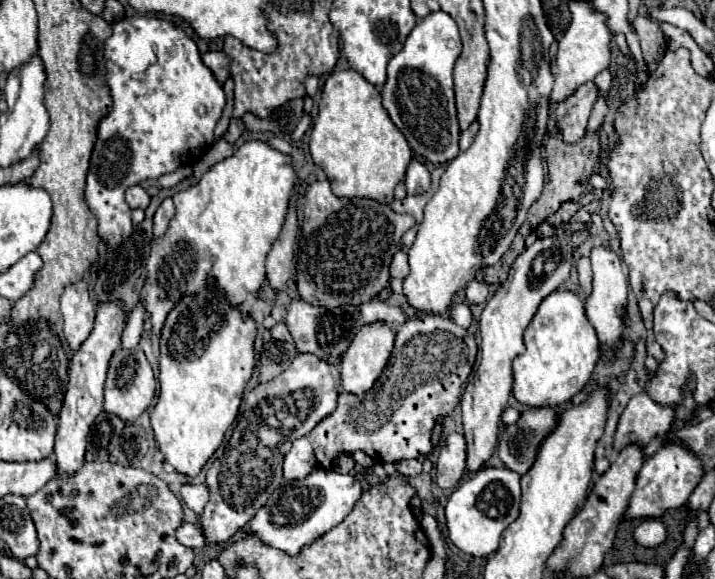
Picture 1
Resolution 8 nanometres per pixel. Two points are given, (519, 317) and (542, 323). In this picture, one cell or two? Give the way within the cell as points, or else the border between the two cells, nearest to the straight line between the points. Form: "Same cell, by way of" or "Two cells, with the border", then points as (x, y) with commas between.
Two cells, with the border (511, 394), (513, 387), (513, 362), (518, 355), (525, 351), (524, 331), (534, 318), (540, 303), (550, 293), (559, 290)

